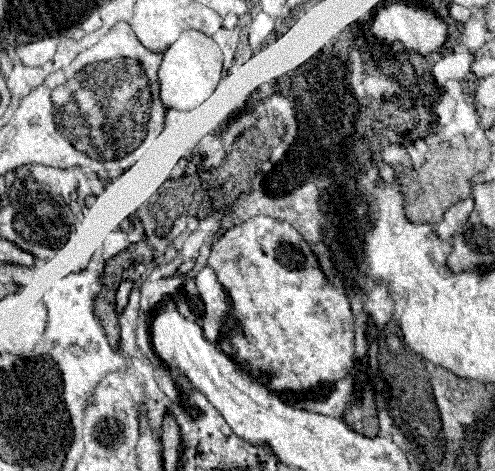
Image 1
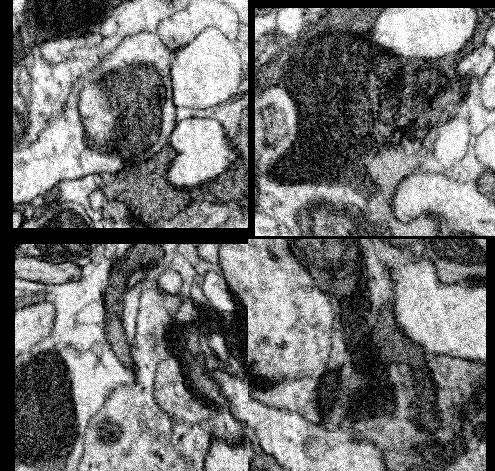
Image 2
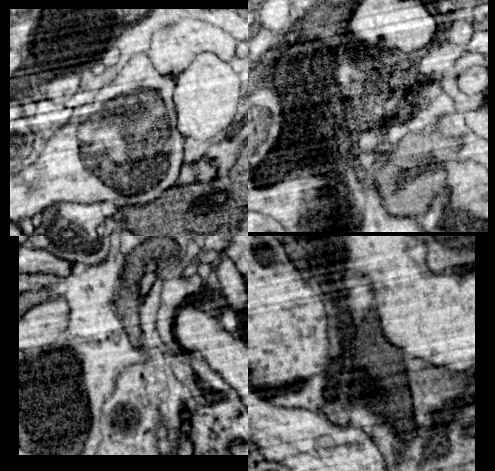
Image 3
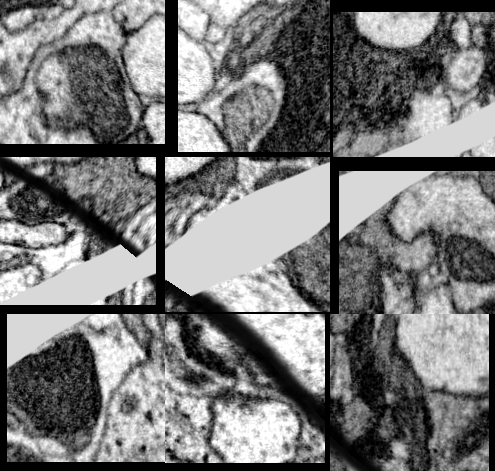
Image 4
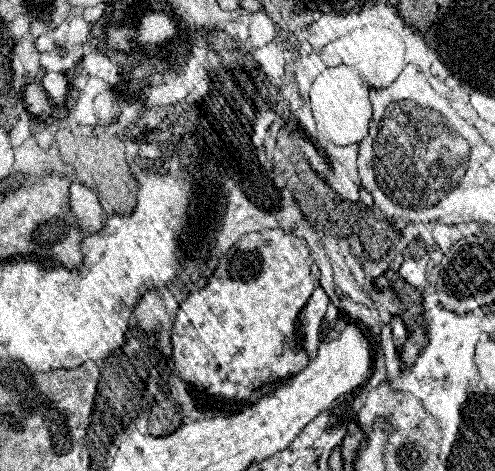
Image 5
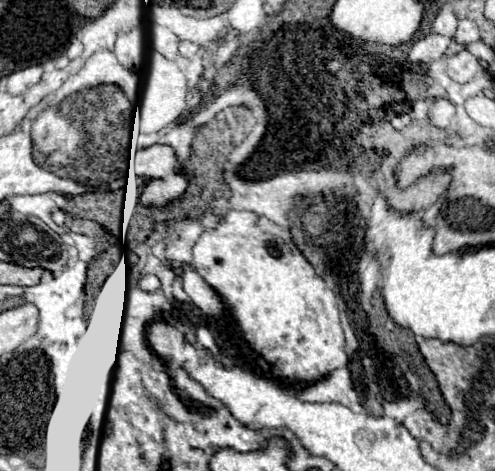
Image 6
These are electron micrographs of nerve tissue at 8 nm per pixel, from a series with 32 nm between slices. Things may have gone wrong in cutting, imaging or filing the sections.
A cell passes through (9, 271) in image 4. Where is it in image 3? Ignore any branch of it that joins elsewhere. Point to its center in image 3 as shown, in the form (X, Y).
(37, 330)

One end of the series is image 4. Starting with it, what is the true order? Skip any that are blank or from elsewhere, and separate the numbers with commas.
4, 2, 6, 3, 1, 5

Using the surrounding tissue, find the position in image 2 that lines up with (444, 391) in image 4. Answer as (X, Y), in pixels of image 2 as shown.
(453, 354)

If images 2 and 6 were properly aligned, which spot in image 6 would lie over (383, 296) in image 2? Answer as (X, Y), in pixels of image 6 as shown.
(375, 277)

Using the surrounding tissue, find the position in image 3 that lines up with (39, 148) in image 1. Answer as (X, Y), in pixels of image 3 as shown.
(68, 187)

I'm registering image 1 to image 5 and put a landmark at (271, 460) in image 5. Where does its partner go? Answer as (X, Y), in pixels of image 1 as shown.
(247, 449)

